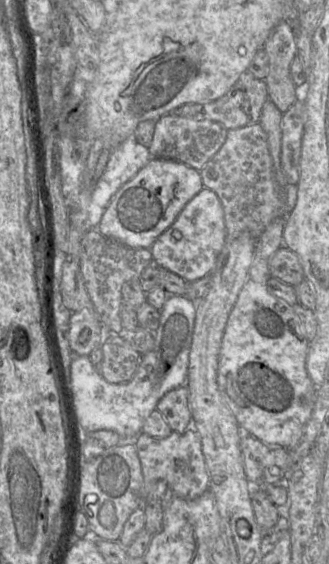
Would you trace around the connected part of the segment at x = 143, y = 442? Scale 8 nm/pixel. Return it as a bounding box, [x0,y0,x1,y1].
[123,426,209,505]

